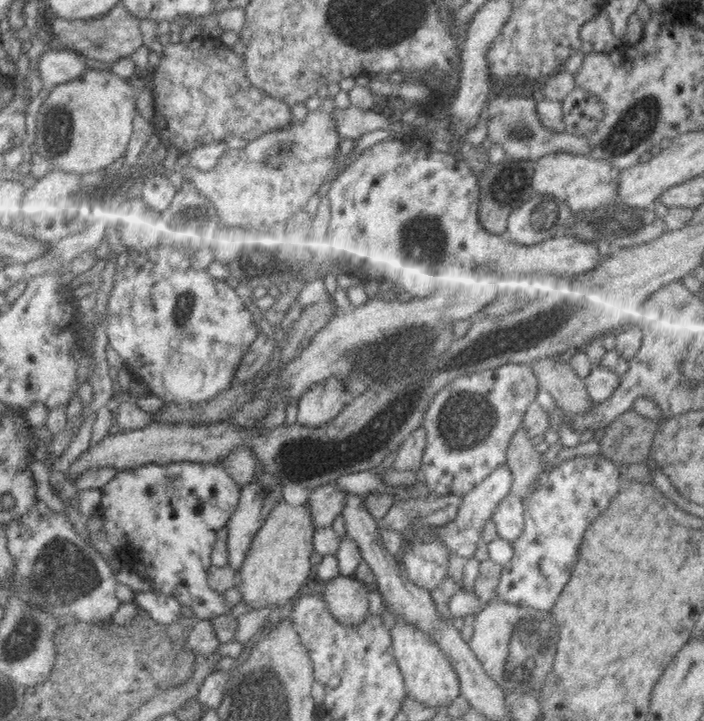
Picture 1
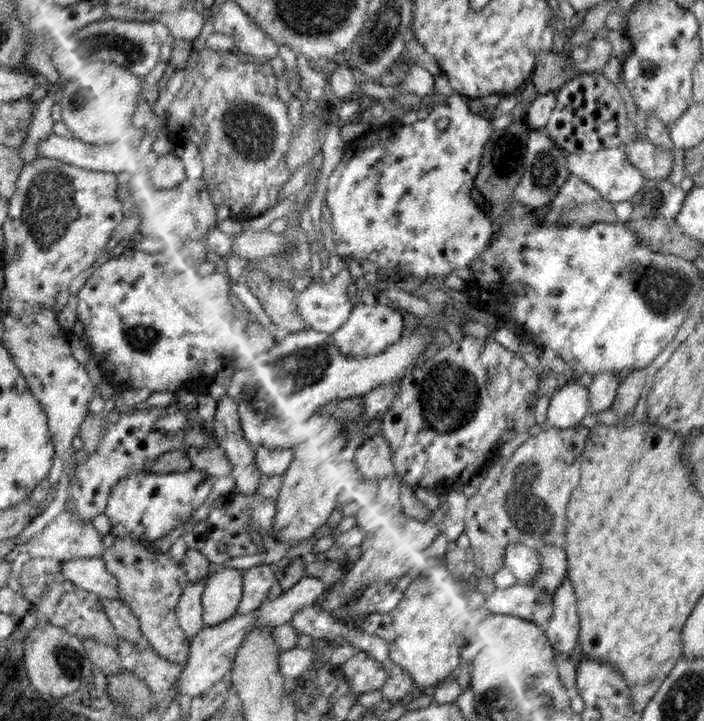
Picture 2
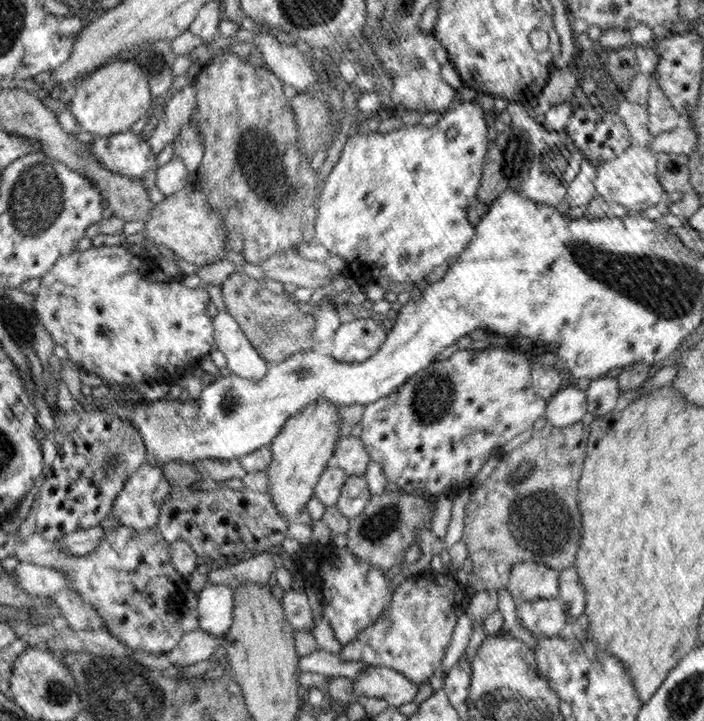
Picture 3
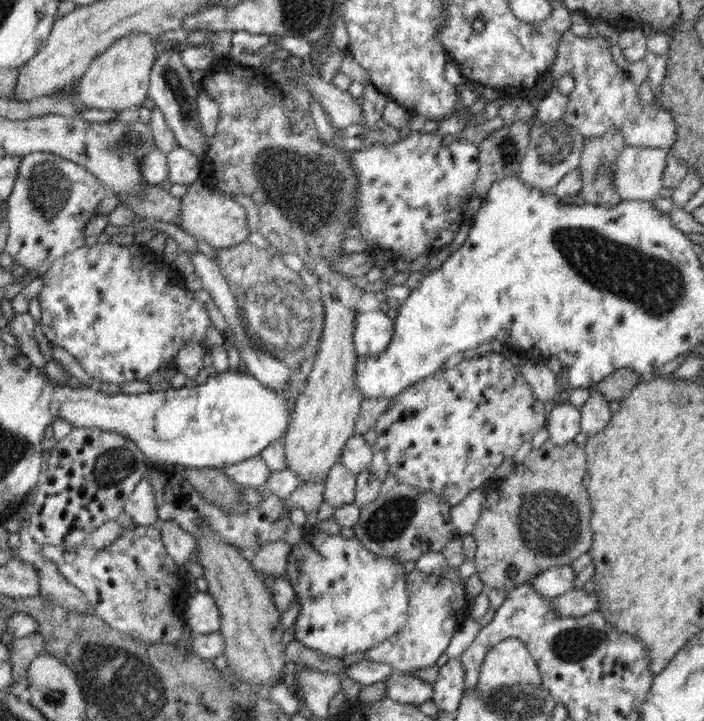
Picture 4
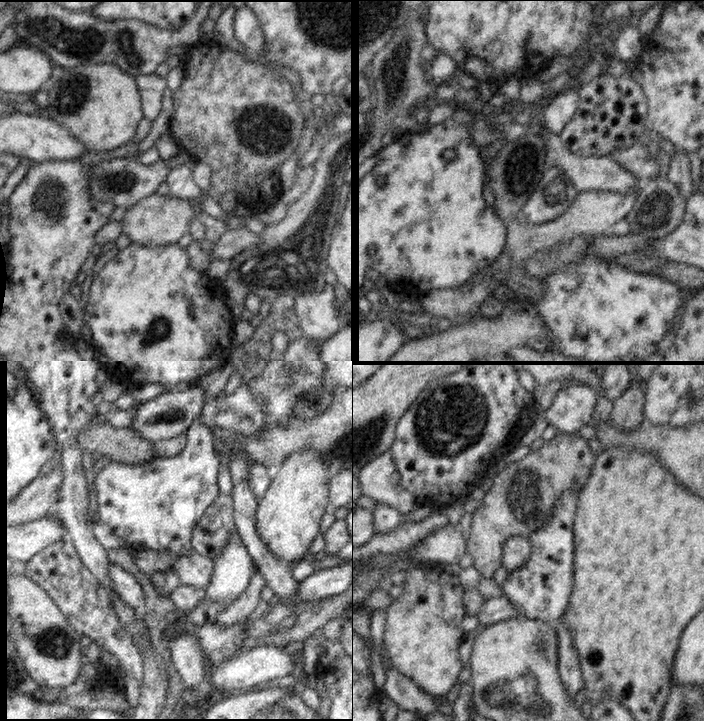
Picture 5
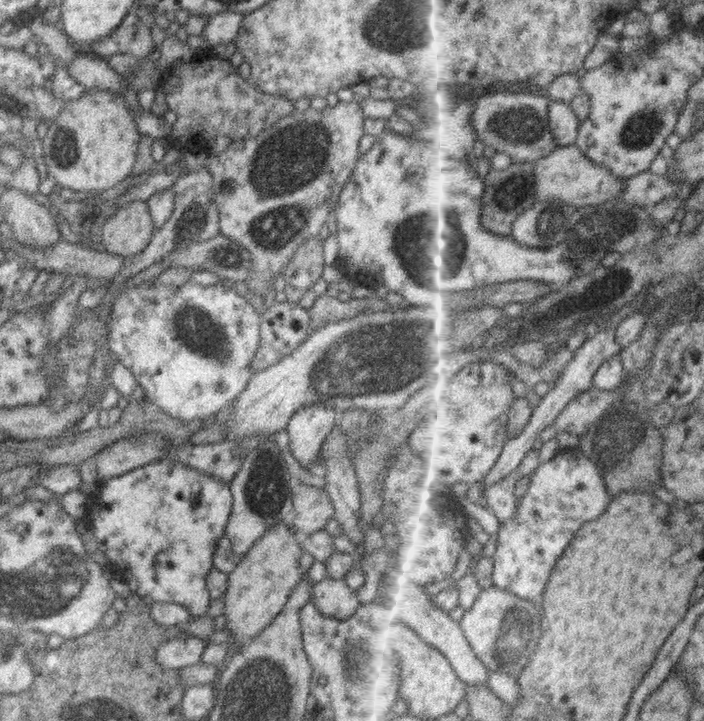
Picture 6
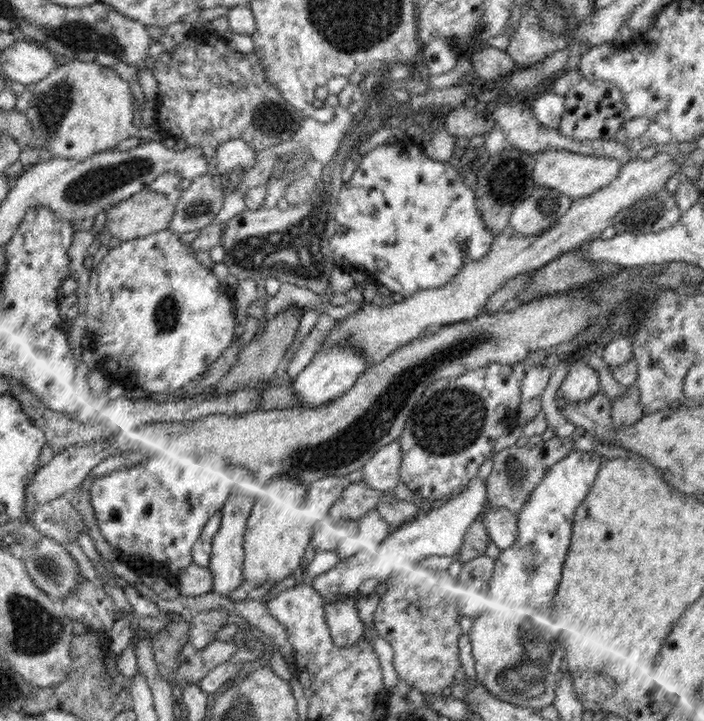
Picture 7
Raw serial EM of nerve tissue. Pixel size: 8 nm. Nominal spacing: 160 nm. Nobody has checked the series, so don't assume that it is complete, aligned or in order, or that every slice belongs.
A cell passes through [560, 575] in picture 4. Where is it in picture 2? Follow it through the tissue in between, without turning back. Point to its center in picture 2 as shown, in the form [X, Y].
[521, 561]

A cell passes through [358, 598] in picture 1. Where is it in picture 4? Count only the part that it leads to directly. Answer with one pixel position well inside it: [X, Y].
[406, 689]

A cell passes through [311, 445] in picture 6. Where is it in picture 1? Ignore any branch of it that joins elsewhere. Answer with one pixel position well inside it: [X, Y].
[320, 405]

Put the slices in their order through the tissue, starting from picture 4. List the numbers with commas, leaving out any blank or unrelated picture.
4, 3, 2, 5, 7, 1, 6

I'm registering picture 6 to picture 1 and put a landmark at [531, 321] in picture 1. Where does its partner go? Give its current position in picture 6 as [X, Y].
[524, 315]

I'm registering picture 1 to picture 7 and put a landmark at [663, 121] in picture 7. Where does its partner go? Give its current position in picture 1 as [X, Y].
[654, 125]

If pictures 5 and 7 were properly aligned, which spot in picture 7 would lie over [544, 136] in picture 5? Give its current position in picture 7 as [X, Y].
[532, 137]

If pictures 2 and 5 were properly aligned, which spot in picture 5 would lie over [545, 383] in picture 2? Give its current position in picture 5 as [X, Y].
[546, 393]

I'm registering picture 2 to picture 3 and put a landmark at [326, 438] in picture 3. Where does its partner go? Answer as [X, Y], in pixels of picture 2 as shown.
[343, 429]

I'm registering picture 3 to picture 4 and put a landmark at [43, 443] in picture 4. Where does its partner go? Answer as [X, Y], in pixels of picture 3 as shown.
[40, 440]

